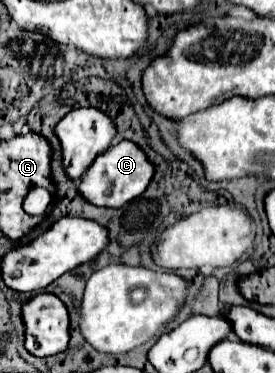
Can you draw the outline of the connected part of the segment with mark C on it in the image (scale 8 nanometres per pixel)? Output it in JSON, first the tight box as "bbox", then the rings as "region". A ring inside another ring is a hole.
{"bbox":[79,140,155,208],"region":[[[121,140],[119,144],[111,146],[107,152],[99,154],[99,158],[91,164],[87,174],[81,178],[79,192],[95,206],[107,206],[107,208],[121,208],[129,200],[141,196],[145,188],[149,186],[151,178],[155,174],[155,164],[147,158],[147,154],[131,140]],[[107,182],[113,182],[113,192],[107,194]]]}

